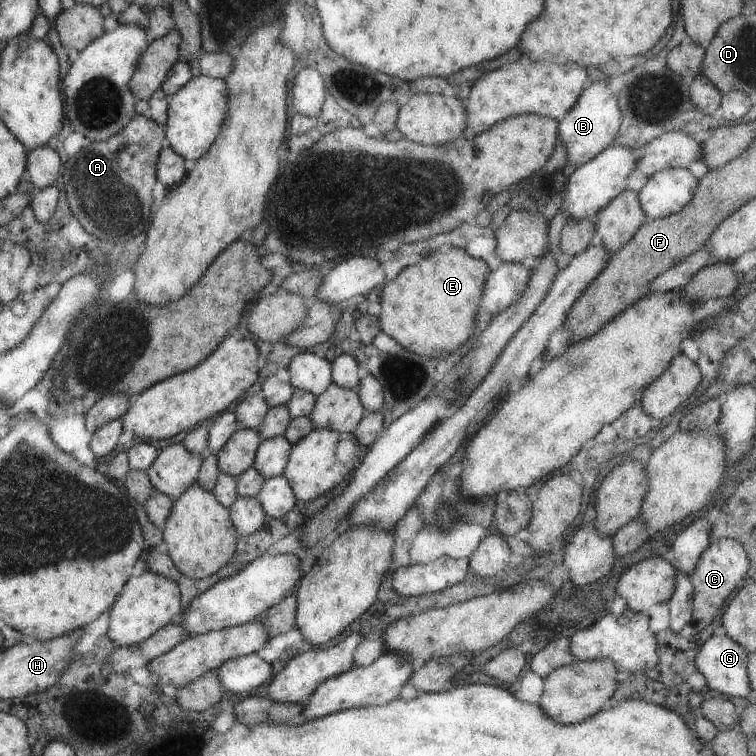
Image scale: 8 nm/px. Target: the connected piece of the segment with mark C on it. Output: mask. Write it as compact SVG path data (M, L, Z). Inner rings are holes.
M721 536L711 541L699 556L693 571L688 575L692 585L690 599L692 612L689 623L678 634L688 638L691 634L701 632L707 624L710 624L733 592L741 586L747 570L748 559L741 544Z

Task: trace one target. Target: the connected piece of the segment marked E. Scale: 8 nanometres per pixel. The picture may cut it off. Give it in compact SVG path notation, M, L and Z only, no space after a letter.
M452 247L437 248L427 252L423 258L407 268L403 268L393 280L385 281L379 292L379 315L369 316L361 313L353 328L359 334L359 342L369 345L379 333L389 336L400 348L423 357L442 357L445 354L458 354L469 343L471 329L474 327L473 315L481 297L483 282L488 276L488 267L482 259L468 256L463 249Z

